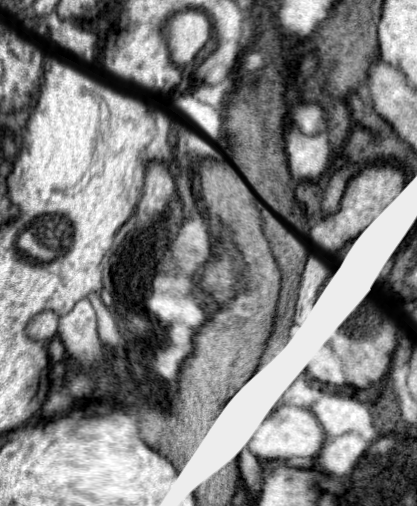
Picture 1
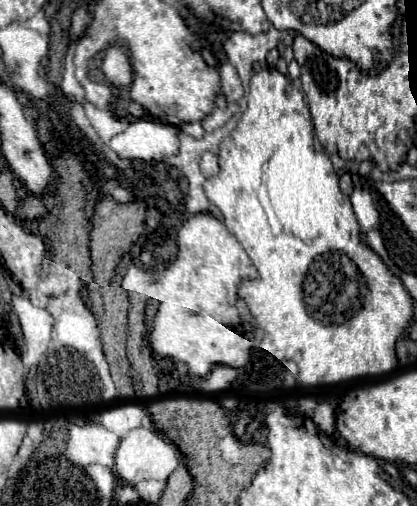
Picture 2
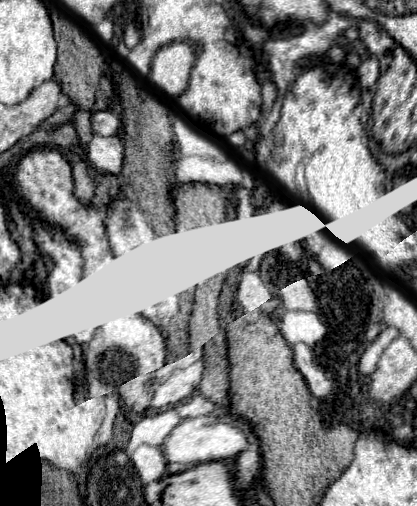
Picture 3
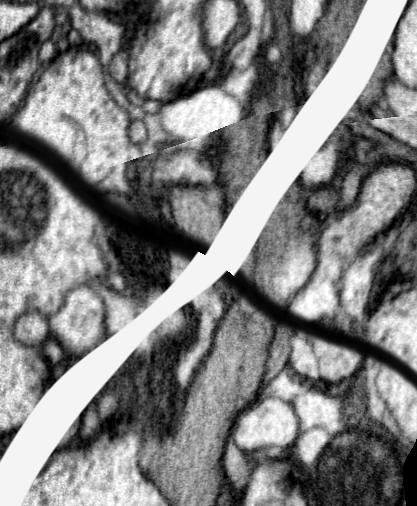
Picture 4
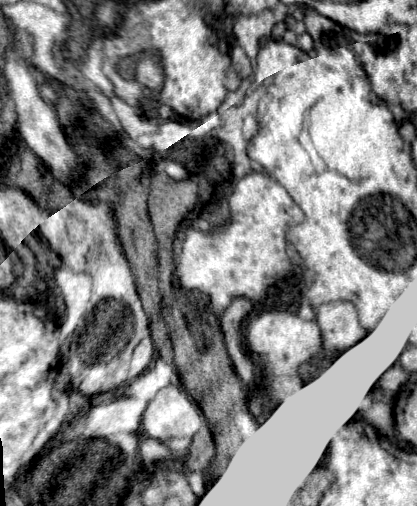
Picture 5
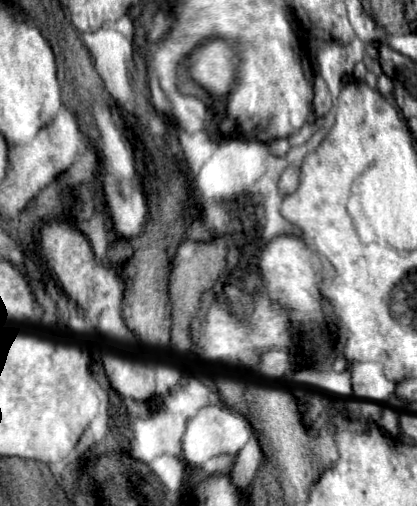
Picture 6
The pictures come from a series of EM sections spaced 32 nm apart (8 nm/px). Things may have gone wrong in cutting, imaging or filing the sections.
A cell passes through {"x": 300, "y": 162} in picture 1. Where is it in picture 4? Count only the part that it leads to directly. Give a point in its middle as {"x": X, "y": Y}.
{"x": 318, "y": 165}

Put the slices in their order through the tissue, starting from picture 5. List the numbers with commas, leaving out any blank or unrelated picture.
5, 2, 6, 4, 1, 3

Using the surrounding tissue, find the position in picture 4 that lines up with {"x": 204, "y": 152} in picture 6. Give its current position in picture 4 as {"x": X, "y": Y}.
{"x": 232, "y": 89}

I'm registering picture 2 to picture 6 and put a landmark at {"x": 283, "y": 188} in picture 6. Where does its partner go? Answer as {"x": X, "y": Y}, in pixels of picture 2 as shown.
{"x": 206, "y": 169}

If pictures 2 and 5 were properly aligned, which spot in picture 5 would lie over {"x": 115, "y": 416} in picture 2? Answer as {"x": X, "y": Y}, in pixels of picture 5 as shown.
{"x": 146, "y": 381}

